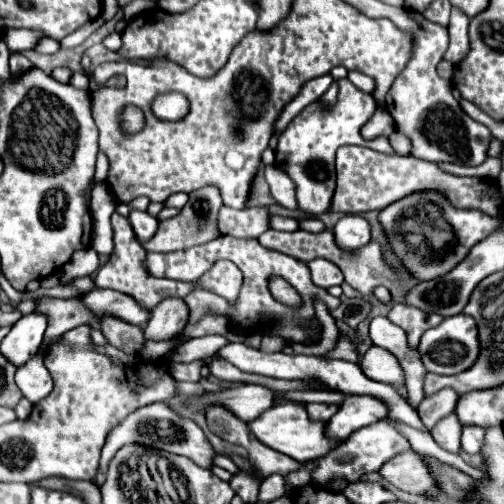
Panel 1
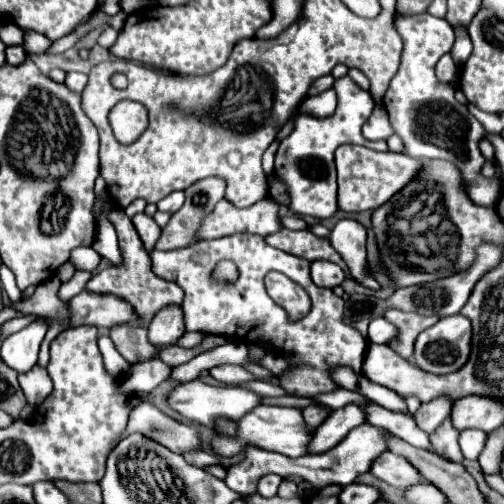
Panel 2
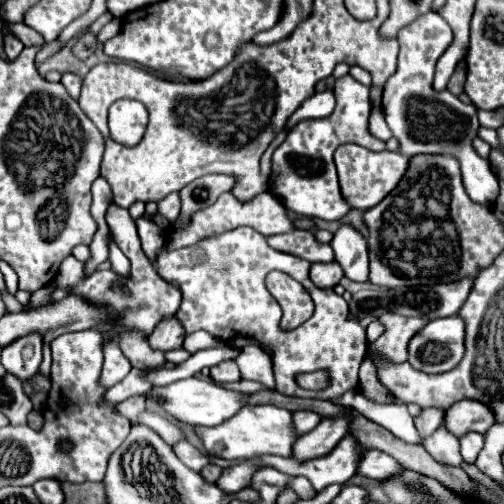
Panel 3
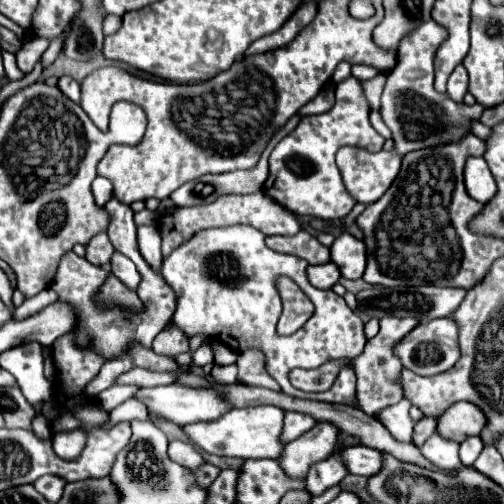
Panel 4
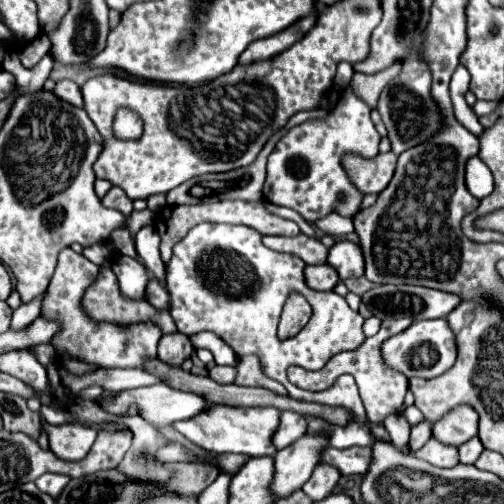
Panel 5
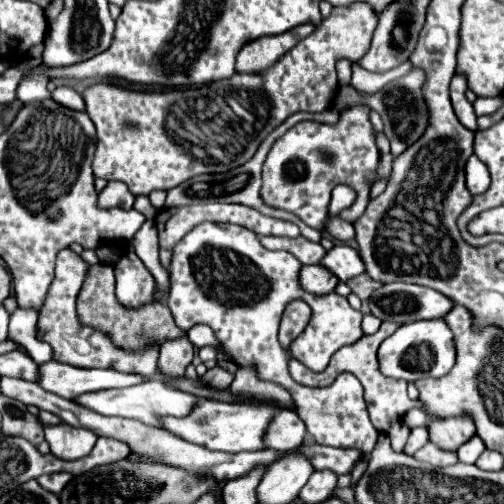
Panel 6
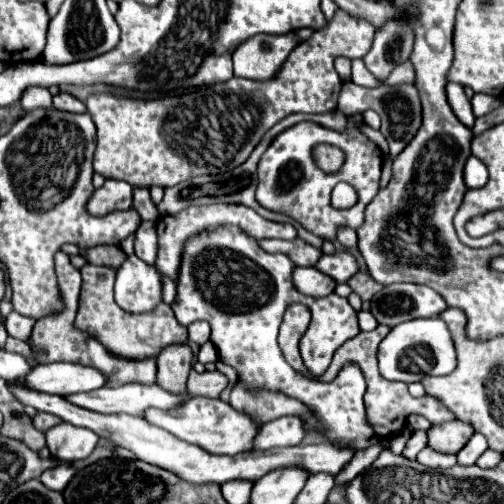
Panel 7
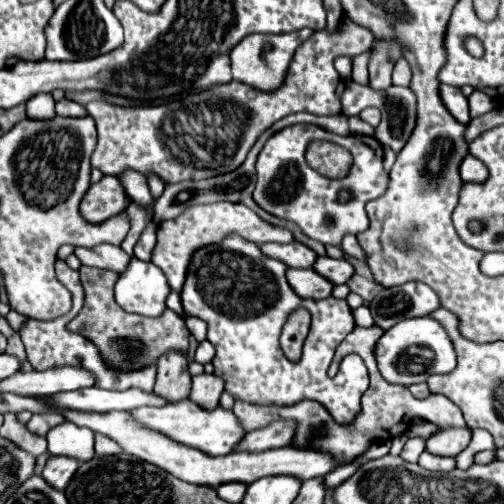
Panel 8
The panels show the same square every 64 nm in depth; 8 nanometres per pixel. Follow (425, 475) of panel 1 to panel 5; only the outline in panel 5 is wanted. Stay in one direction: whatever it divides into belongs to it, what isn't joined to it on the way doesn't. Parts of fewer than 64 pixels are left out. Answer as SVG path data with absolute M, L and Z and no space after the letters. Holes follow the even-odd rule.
M332 446L324 448L320 454L320 464L332 464L338 468L344 476L354 476L354 474L366 474L368 466L372 460L372 450L370 448L346 448L346 450L336 450Z

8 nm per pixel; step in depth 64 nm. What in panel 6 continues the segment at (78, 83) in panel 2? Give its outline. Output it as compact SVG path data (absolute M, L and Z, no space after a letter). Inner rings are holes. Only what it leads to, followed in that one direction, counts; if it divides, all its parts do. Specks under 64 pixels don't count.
M58 86L52 92L52 98L56 98L60 102L60 106L70 108L70 110L84 110L84 100L80 94L76 94L72 88L68 86Z

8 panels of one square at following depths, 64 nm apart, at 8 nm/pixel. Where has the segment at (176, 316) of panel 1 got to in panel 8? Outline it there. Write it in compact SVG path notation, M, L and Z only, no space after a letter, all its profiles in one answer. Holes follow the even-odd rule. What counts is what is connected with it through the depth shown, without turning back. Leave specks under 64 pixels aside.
M166 352L158 360L158 378L154 392L166 402L180 402L188 398L192 376L188 372L188 358L178 352Z

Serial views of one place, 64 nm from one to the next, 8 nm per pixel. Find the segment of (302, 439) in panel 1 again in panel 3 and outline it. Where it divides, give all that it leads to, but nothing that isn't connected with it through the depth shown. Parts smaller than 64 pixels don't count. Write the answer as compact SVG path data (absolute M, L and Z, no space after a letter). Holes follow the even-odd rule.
M244 406L236 416L218 426L194 426L196 436L212 456L228 460L248 460L258 456L290 456L296 436L292 436L292 412L278 406Z

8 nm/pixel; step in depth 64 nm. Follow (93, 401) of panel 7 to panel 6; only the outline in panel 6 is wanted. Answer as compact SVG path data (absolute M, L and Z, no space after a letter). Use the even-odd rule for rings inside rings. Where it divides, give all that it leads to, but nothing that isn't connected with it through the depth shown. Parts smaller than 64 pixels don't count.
M146 380L136 386L128 388L112 388L112 390L98 390L98 392L86 392L78 398L74 398L80 406L90 408L104 416L124 416L124 418L136 418L152 426L160 426L156 416L186 416L190 408L196 404L196 396L190 392L180 392L160 380Z

